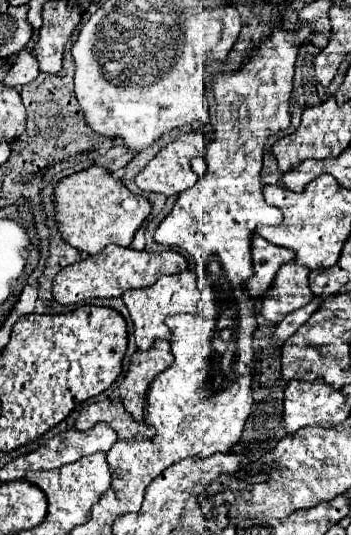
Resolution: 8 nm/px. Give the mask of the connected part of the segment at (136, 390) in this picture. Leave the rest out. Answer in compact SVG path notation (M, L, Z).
M155 339L155 345L149 351L133 353L129 371L119 385L119 397L123 399L127 413L131 413L135 421L143 421L143 403L151 379L169 369L171 363L173 355L169 349L169 341L165 339Z

